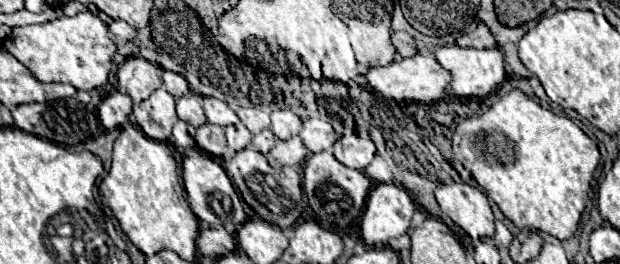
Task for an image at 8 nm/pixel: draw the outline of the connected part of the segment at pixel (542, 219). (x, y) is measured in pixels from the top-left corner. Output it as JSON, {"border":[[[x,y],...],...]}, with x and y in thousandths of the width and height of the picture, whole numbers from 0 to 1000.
{"border":[[[826,341],[781,432],[742,462],[729,508],[729,568],[732,598],[748,621],[829,856],[865,864],[900,909],[926,894],[968,576],[961,538],[919,447],[874,409],[865,371],[839,341]]]}

